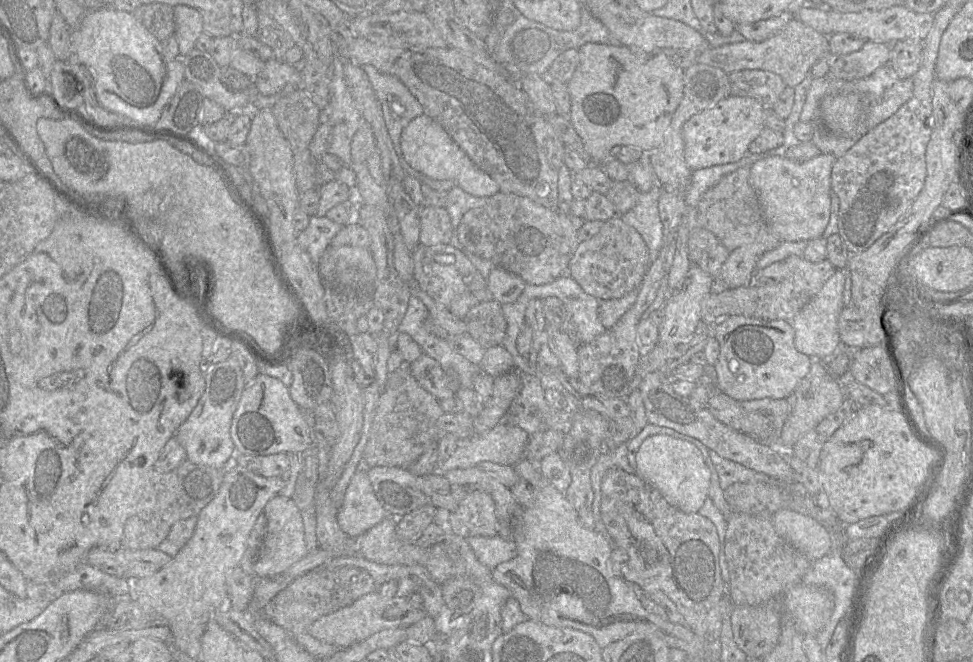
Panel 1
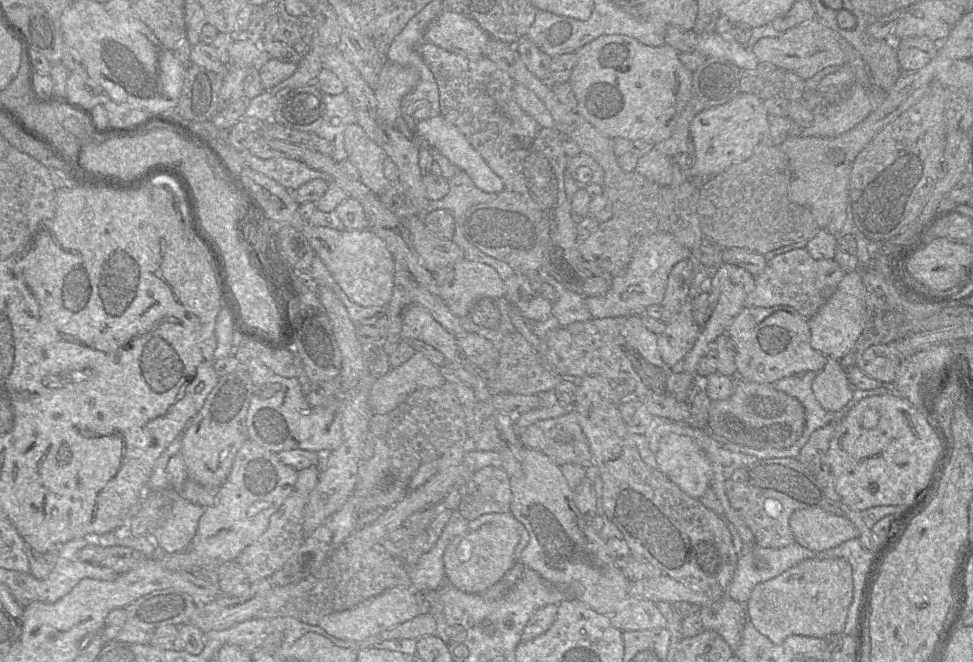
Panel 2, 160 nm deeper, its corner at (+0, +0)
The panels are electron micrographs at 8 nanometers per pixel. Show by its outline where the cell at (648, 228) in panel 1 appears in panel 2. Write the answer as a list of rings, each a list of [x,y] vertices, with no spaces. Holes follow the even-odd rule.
[[[659,232],[640,237],[639,241],[634,238],[634,252],[631,262],[625,271],[614,277],[610,290],[604,296],[586,297],[586,306],[593,318],[643,316],[648,306],[662,303],[673,267],[683,259],[691,259],[691,250],[679,243],[669,233]]]

